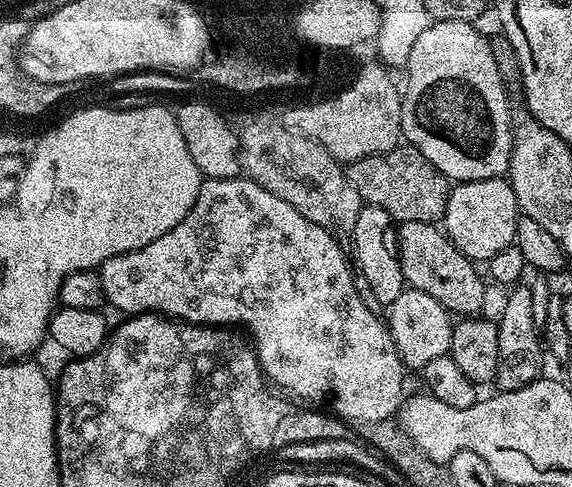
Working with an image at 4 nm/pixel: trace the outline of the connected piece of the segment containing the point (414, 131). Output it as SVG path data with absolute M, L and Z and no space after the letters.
M461 20L432 21L431 25L425 28L425 32L421 32L421 36L417 36L417 44L413 44L413 52L409 52L409 60L405 67L407 87L402 87L401 90L401 128L403 129L402 137L405 139L406 145L410 146L414 153L425 156L425 160L429 160L429 164L433 164L433 168L440 170L448 180L455 184L476 182L486 178L502 178L511 169L513 112L511 108L507 108L507 92L505 90L507 88L503 76L499 72L499 65L495 60L495 55L491 53L490 41L486 37L483 39L474 30L475 28L472 23L462 22Z

